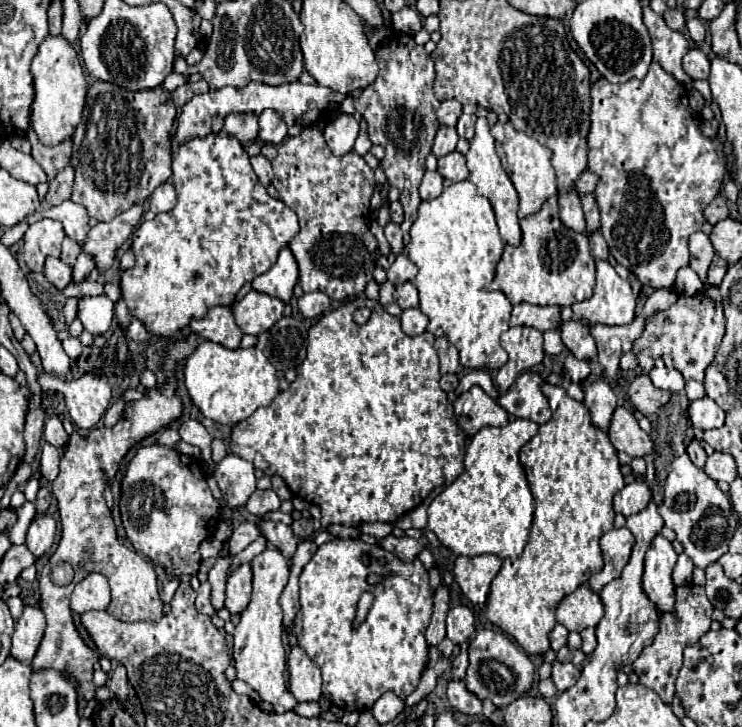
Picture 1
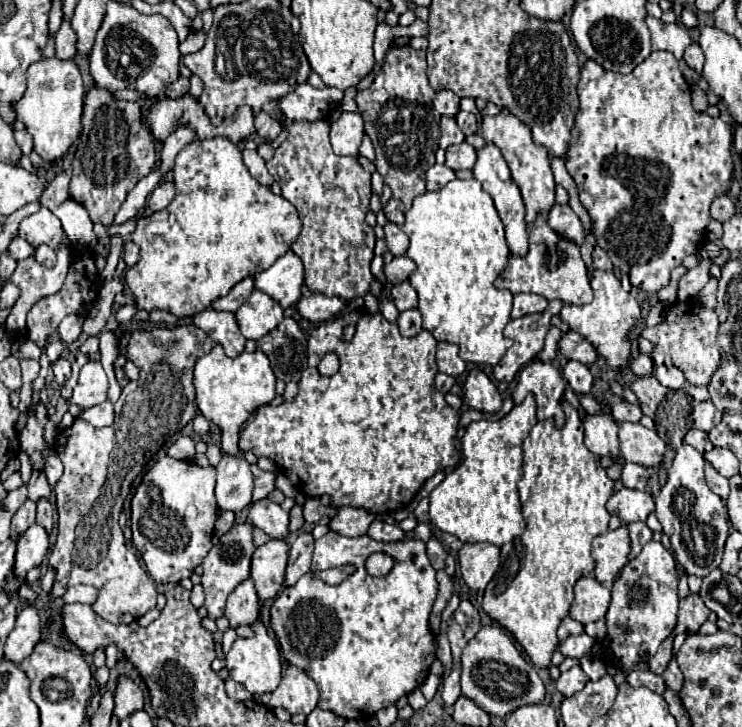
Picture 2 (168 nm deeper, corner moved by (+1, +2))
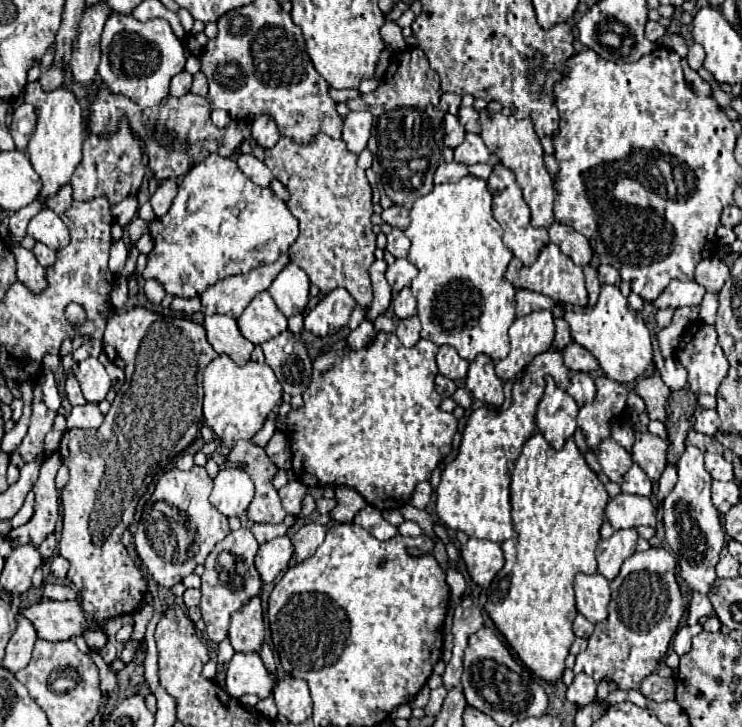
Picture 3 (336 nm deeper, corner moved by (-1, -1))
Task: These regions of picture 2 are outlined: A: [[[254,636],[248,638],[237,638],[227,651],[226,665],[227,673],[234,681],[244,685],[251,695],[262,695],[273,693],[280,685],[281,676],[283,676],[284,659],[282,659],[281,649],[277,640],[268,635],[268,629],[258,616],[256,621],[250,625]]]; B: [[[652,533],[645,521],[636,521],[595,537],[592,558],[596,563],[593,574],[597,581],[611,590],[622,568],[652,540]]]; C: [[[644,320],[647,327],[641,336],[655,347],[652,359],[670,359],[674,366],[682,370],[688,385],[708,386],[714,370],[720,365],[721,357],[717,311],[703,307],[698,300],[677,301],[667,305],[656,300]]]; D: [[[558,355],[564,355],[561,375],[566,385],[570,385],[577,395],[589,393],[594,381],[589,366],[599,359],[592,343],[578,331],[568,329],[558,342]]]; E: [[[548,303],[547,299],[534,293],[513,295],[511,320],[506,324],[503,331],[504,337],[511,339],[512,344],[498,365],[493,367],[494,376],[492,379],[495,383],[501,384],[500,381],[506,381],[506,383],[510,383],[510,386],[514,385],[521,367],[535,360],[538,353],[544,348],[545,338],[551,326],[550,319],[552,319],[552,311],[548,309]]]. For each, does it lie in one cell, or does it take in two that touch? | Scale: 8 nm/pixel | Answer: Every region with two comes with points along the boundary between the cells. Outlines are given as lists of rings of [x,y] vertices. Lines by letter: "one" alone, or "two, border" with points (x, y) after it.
A: one
B: two, border (627, 526), (630, 539), (630, 550), (627, 554), (628, 561)
C: two, border (666, 305), (662, 319), (656, 324), (647, 327)
D: two, border (564, 361), (575, 359), (588, 366)
E: two, border (547, 309), (543, 312), (533, 312), (511, 319)

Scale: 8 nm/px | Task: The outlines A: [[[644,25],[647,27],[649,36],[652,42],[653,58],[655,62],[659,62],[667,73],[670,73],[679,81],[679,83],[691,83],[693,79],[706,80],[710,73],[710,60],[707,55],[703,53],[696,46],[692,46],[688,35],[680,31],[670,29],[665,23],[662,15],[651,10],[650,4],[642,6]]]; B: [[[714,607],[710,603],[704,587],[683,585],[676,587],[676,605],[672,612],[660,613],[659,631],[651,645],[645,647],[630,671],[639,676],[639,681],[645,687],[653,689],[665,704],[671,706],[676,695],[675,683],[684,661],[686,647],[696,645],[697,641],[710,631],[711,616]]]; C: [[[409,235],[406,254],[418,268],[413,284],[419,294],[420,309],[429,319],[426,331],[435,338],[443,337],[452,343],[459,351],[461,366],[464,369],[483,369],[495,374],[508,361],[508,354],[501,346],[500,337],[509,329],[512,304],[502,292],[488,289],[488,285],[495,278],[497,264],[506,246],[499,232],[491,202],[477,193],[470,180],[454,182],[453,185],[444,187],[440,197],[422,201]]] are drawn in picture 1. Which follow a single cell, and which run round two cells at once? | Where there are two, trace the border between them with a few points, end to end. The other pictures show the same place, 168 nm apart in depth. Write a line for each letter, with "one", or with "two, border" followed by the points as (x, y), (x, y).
A: two, border (692, 46), (682, 57), (681, 65), (693, 78)
B: one
C: one

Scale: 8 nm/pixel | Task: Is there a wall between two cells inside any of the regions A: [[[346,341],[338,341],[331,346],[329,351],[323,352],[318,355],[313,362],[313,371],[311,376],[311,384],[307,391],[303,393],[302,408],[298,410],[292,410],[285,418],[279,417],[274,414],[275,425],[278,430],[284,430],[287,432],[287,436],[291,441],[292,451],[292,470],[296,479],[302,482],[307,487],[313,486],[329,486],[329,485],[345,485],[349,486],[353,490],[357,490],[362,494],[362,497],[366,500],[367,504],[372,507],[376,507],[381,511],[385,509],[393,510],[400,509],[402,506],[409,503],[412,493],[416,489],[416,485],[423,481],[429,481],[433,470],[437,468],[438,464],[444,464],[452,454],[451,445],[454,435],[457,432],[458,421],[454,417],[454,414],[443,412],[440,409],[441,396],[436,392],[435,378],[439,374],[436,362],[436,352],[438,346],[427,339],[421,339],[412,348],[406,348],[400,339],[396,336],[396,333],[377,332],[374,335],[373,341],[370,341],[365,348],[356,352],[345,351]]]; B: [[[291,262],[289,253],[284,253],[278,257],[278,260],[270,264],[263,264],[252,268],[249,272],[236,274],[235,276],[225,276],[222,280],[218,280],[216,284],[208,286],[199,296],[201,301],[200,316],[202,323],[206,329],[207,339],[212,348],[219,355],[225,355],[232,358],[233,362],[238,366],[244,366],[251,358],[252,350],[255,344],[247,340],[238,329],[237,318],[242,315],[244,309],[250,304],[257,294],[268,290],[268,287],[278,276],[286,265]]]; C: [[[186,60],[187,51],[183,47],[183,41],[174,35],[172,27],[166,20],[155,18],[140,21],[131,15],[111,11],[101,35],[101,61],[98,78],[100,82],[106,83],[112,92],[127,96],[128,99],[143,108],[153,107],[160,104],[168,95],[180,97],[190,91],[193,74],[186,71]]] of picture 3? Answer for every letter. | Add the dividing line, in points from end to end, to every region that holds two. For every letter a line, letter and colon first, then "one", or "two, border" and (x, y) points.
A: one
B: two, border (202, 318), (214, 313), (221, 313), (236, 319)
C: two, border (185, 69), (179, 71), (169, 81), (169, 94)

